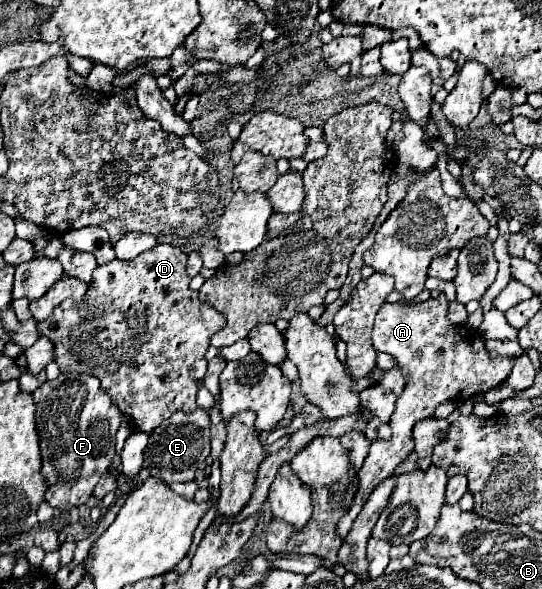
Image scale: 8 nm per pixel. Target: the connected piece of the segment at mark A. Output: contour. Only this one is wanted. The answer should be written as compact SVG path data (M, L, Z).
M439 294L437 298L429 298L429 300L419 302L415 306L407 306L407 304L399 304L399 302L393 302L393 304L385 302L375 316L373 346L377 352L387 352L397 360L401 372L405 374L407 386L405 386L403 394L397 398L393 418L389 420L393 438L371 442L369 454L367 454L361 470L357 472L359 490L353 498L351 508L337 522L337 534L341 540L347 538L357 514L361 512L363 504L367 502L373 488L381 482L381 478L391 476L393 468L413 452L411 428L415 426L417 420L433 416L435 408L445 400L463 402L475 394L483 394L483 392L491 390L501 380L505 380L511 372L511 358L509 356L499 356L495 360L489 360L485 340L481 338L481 334L477 330L457 326L447 320L445 294Z

